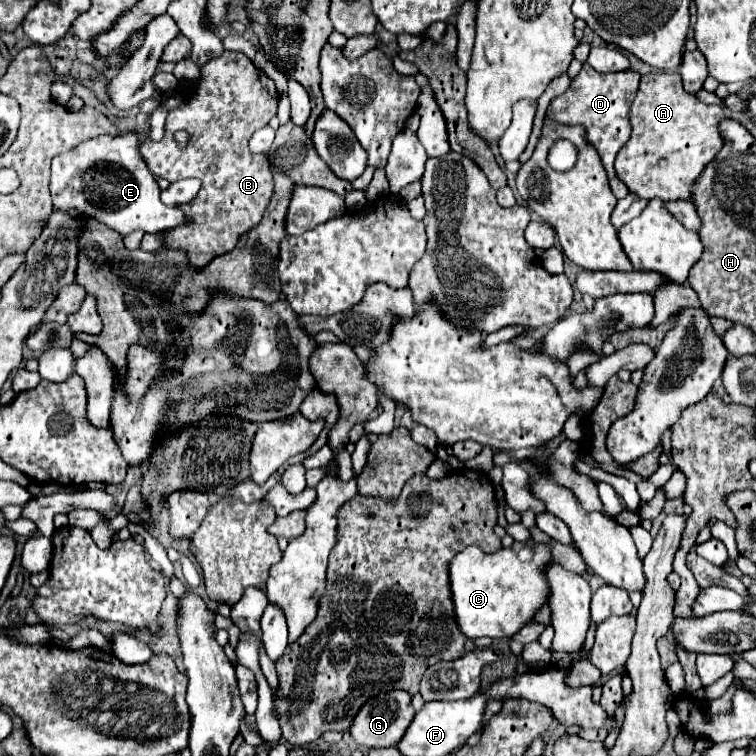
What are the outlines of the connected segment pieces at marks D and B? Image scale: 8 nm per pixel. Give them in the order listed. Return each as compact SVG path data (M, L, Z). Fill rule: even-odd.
M588 63L582 65L576 79L572 79L572 85L558 97L550 101L550 107L546 109L546 117L562 123L562 125L582 125L586 129L588 141L596 147L596 151L602 157L602 165L608 173L612 193L622 199L628 195L628 187L616 177L614 173L614 159L616 153L622 149L622 143L630 139L630 121L628 111L630 103L638 91L640 75L632 69L618 71L618 73L596 73Z
M224 53L222 57L206 63L202 67L202 79L198 81L198 91L188 93L186 103L180 109L172 109L166 117L166 133L162 141L144 139L142 141L142 155L150 167L150 171L158 177L172 181L180 181L186 177L196 177L202 181L202 187L198 195L182 205L182 211L190 211L194 215L194 223L190 227L176 227L174 231L162 233L168 249L186 249L190 255L190 263L194 267L204 267L204 263L210 263L214 255L226 253L234 249L234 243L242 235L242 231L250 231L258 219L262 219L264 207L268 207L272 193L274 193L274 179L272 169L266 155L254 155L248 149L248 141L252 133L264 125L276 115L278 109L278 91L274 91L274 81L264 73L258 71L258 67L244 55L244 53ZM184 129L188 133L188 145L180 147L174 139L174 131Z

